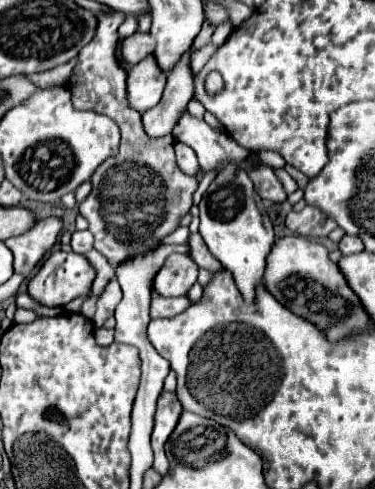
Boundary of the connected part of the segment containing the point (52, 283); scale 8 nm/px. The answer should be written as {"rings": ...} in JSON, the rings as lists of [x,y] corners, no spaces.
{"rings":[[[52,252],[52,256],[42,264],[42,268],[38,270],[38,274],[30,280],[28,284],[28,294],[40,302],[42,306],[56,306],[56,308],[62,308],[66,306],[68,302],[80,298],[80,296],[86,296],[92,288],[92,282],[94,282],[94,268],[92,264],[82,256],[82,254],[76,254],[76,252]]]}

